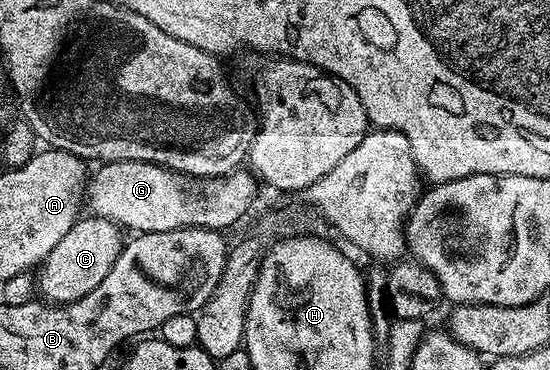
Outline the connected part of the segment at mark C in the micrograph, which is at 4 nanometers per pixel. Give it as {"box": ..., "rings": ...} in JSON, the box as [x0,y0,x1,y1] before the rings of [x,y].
{"box":[39,217,125,305],"rings":[[[81,217],[57,241],[53,248],[53,253],[43,260],[39,275],[39,291],[44,300],[52,305],[60,303],[72,303],[85,293],[93,293],[101,281],[109,274],[109,269],[113,269],[113,261],[123,252],[125,242],[124,232],[113,221],[108,219],[97,219],[94,217]]]}

